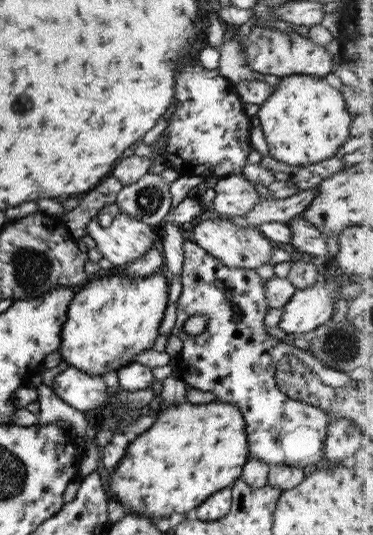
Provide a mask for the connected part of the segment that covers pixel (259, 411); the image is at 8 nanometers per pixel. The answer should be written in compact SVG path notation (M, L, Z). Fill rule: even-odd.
M187 235L182 247L185 257L181 270L182 291L176 304L176 322L171 334L183 341L183 348L174 369L181 374L186 386L203 392L214 392L217 395L215 400L234 403L239 407L246 422L249 458L264 460L270 466L284 464L301 468L308 464L324 462L323 442L331 418L319 407L293 400L278 389L274 377L277 363L285 355L295 355L311 371L318 374L323 384L335 388L349 384L355 375L329 368L305 349L277 340L267 332L264 320L270 306L266 299L264 280L255 270L231 269L223 266L217 258L213 258ZM197 314L207 318L207 326L201 334L190 336L183 330L183 326L186 320Z

